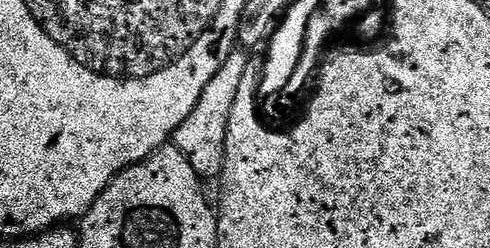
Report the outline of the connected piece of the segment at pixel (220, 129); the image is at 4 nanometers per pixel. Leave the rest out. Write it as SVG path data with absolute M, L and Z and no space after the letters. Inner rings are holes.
M243 49L233 50L232 55L214 72L214 78L206 88L202 88L202 96L198 96L198 102L194 104L194 110L182 120L182 124L176 129L174 145L186 160L190 160L190 168L194 168L196 175L202 180L219 179L224 170L224 149L226 148L226 132L230 124L230 108L234 104L234 96L238 96L238 84L242 84L242 76L250 64Z

